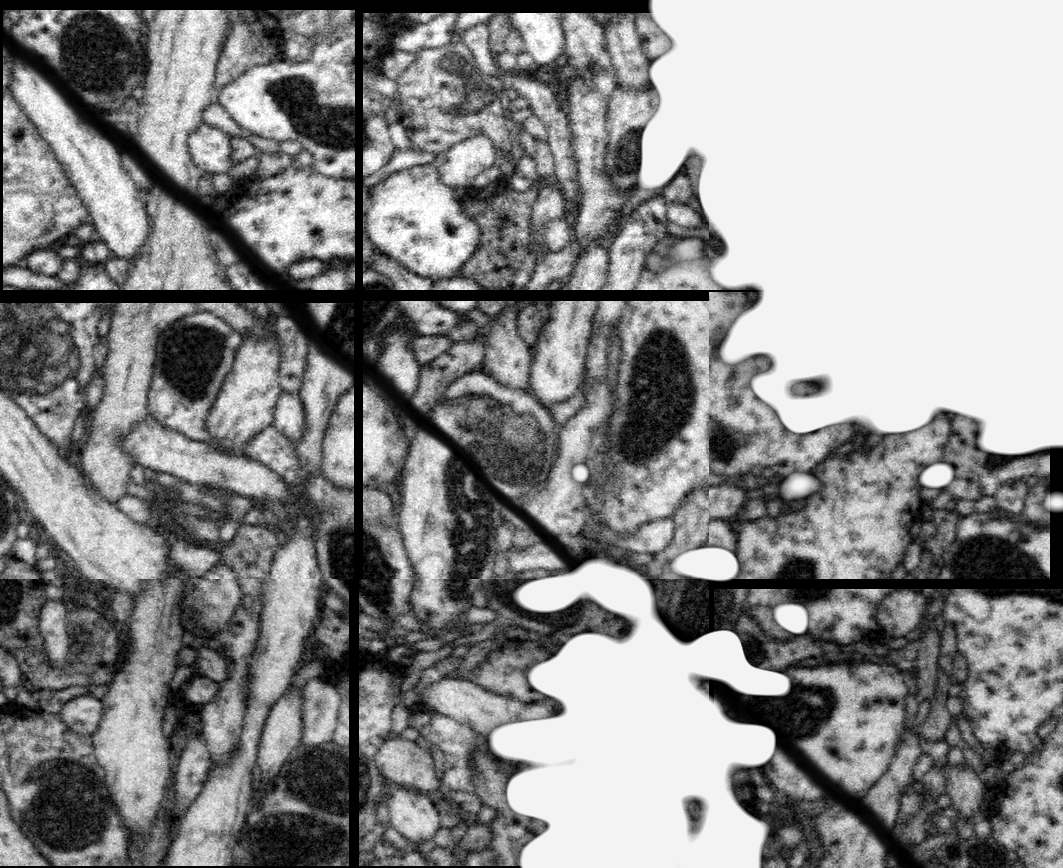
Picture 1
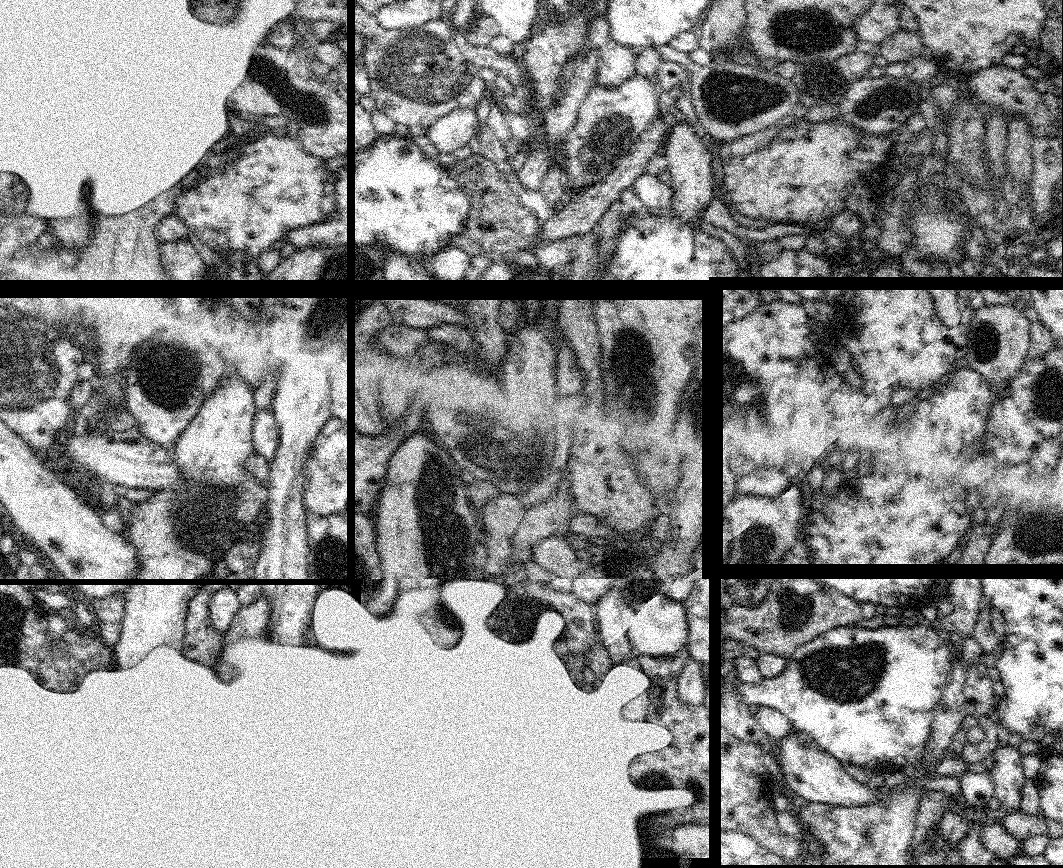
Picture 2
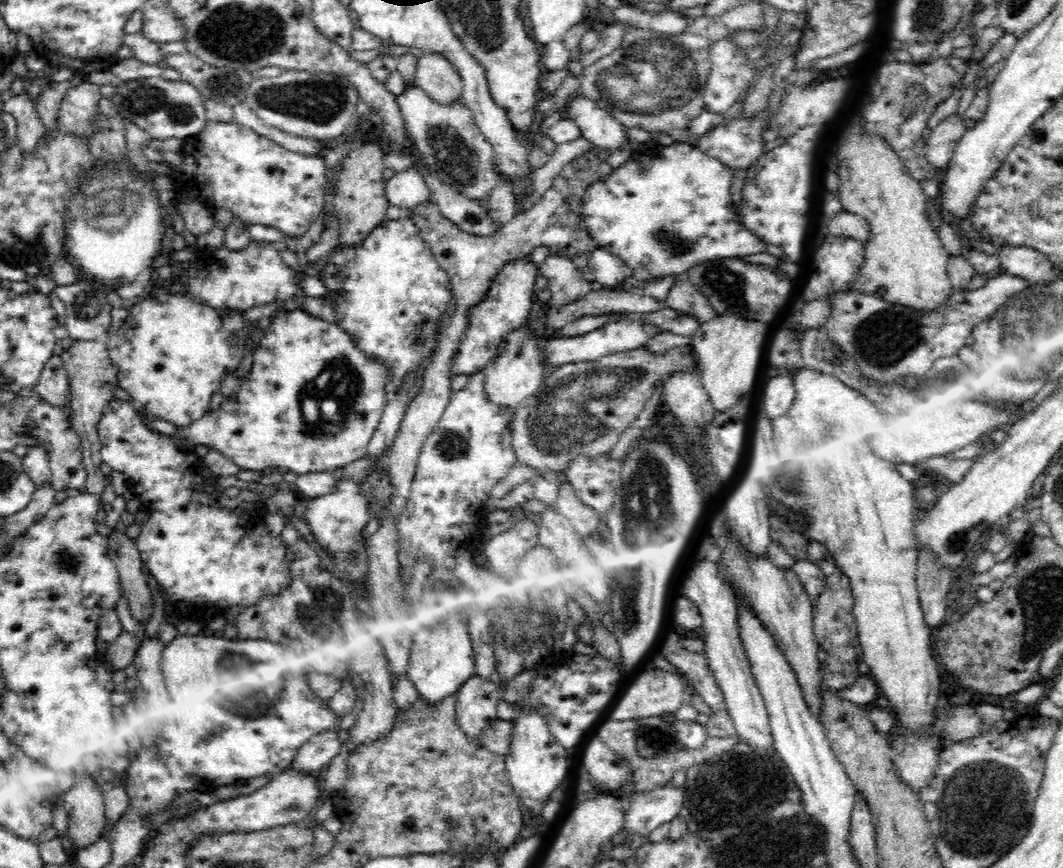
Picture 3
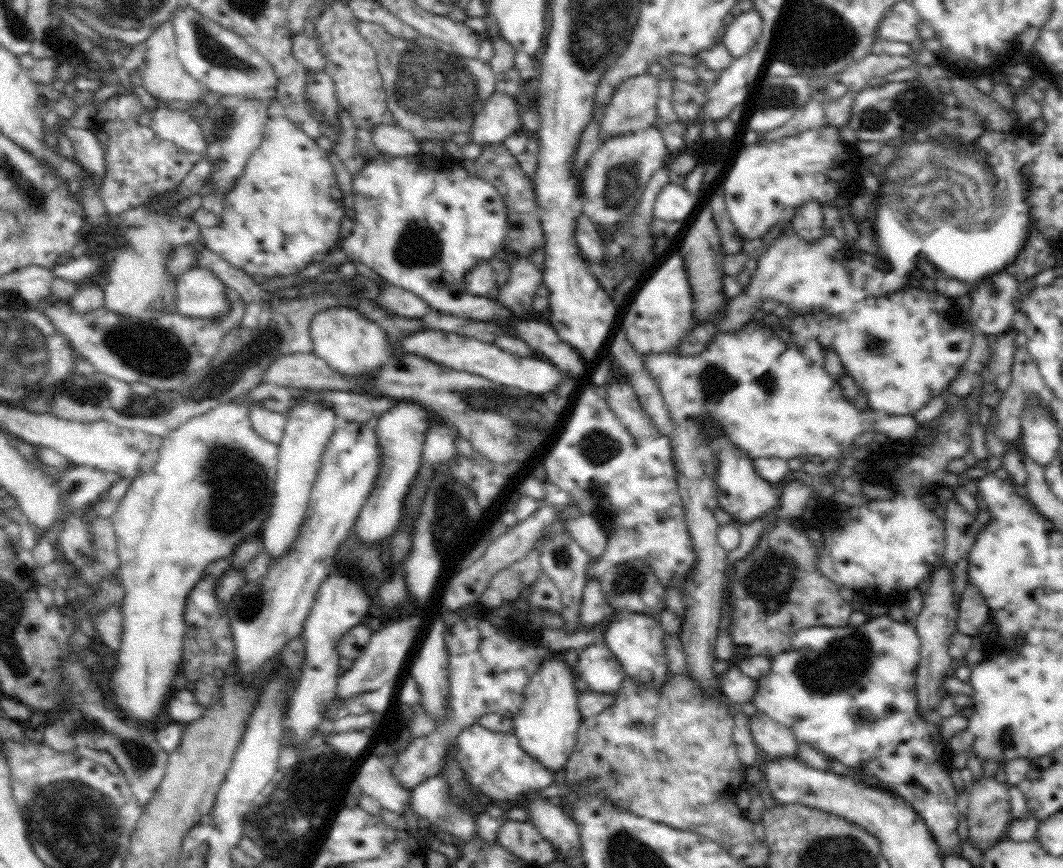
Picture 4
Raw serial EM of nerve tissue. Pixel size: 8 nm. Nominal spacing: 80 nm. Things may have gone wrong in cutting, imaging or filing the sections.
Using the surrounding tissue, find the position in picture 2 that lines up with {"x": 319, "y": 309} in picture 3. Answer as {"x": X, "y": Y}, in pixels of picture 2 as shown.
{"x": 749, "y": 301}

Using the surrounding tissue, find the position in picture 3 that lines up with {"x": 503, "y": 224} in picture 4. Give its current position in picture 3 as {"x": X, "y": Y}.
{"x": 577, "y": 211}

